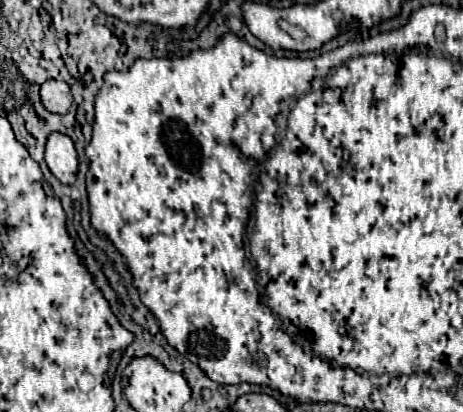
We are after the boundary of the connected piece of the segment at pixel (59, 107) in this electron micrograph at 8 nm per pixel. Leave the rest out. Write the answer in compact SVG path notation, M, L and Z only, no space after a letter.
M47 80L41 86L39 94L41 94L41 104L53 114L67 114L69 106L73 102L69 86L65 82L57 82L57 80Z

